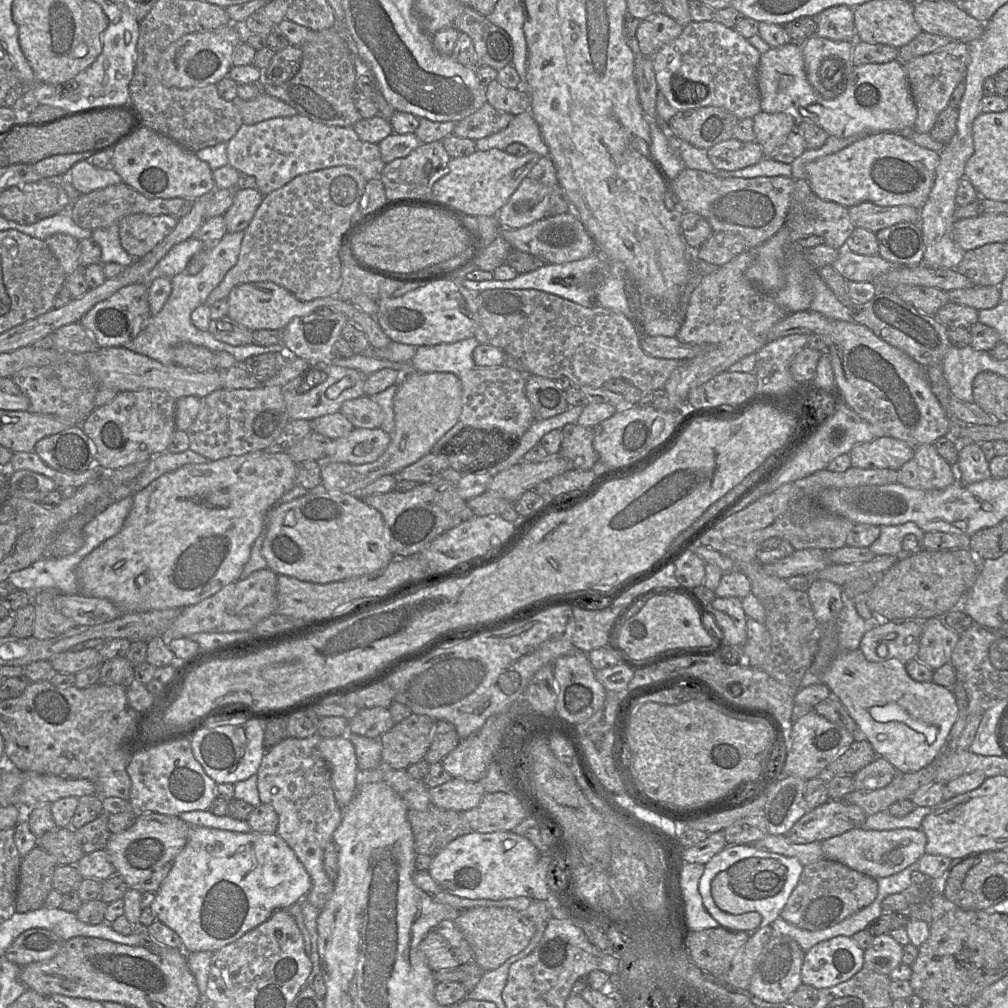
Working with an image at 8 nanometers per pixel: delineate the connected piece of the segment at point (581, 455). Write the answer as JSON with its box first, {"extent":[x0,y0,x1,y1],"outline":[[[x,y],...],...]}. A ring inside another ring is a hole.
{"extent":[560,423,599,470],"outline":[[[572,423],[561,430],[560,455],[569,460],[574,469],[591,470],[599,460],[593,447],[594,429]]]}

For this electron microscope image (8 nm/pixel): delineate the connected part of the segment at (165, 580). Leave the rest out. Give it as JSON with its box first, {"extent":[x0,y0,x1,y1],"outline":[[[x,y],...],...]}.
{"extent":[76,450,297,614],"outline":[[[265,450],[229,456],[208,463],[186,464],[175,471],[161,475],[132,495],[133,504],[121,530],[115,536],[101,543],[79,563],[76,568],[76,575],[80,585],[80,594],[108,599],[118,607],[122,614],[185,608],[199,603],[217,593],[224,586],[239,580],[240,574],[249,560],[252,545],[265,526],[267,513],[296,484],[297,464],[290,456],[287,453],[268,453]]]}

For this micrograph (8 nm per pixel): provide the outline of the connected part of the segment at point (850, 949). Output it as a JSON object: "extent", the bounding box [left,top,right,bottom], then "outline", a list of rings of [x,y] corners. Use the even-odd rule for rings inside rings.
{"extent":[802,936,864,989],"outline":[[[847,936],[814,945],[805,953],[802,983],[824,989],[849,980],[864,967],[864,951]]]}

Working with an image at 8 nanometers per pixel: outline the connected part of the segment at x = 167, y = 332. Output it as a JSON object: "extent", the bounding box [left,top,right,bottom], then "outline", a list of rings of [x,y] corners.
{"extent":[125,232,286,365],"outline":[[[227,232],[223,238],[208,248],[207,260],[203,269],[196,275],[185,272],[171,277],[172,291],[163,308],[151,316],[140,333],[125,344],[125,348],[145,355],[164,365],[172,365],[173,349],[180,343],[191,343],[203,346],[214,353],[225,351],[234,356],[238,362],[264,353],[286,353],[282,344],[260,346],[255,344],[233,346],[216,340],[208,331],[201,331],[194,326],[191,320],[192,312],[204,304],[211,291],[223,280],[227,272],[237,263],[244,232]]]}

